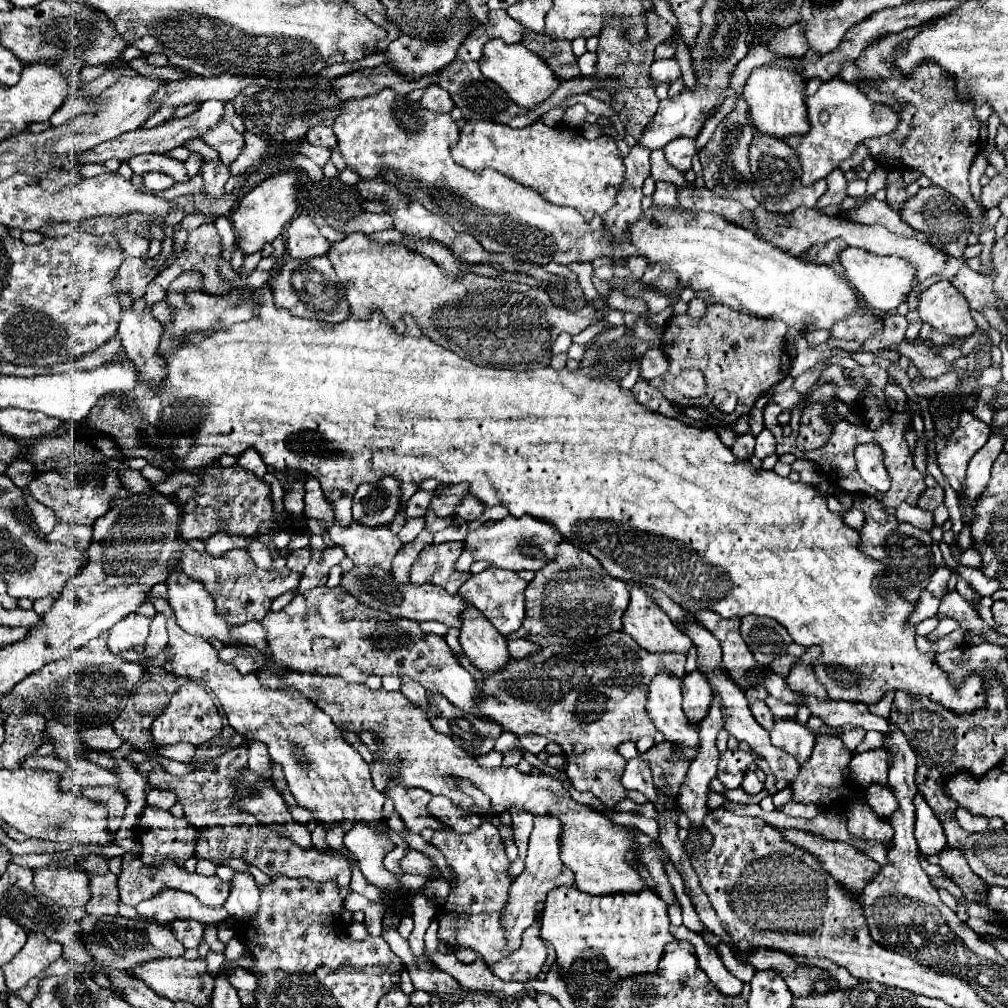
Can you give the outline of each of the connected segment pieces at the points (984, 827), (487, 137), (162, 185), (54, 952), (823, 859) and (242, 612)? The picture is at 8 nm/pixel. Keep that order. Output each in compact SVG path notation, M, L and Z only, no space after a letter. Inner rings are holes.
M964 807L956 809L956 821L968 833L984 833L984 831L1004 829L1004 821L1002 819L988 819L988 817L982 817L982 815L972 815Z
M470 119L462 127L460 141L454 143L450 151L458 165L470 171L482 171L486 167L494 169L516 183L538 191L554 205L574 207L586 219L604 215L614 205L614 191L618 191L624 173L620 151L610 135L588 141L580 129L566 125L548 127L542 121L512 129L494 121Z
M144 173L144 185L152 185L154 189L170 189L174 185L174 179L164 173Z
M28 933L28 941L22 947L22 951L6 967L2 967L8 989L16 993L28 987L32 979L42 977L44 969L60 957L62 957L60 943L50 943L44 939L44 935Z
M782 829L782 837L814 855L822 867L846 887L862 891L862 887L876 875L878 863L862 855L854 845L842 841L830 841L820 835L812 835L800 829Z
M188 547L182 553L180 567L182 571L186 571L186 575L206 587L206 591L214 597L218 611L226 615L226 621L230 625L242 625L246 621L262 621L262 617L270 611L272 601L286 591L296 591L296 585L300 581L300 575L290 569L262 569L254 565L256 563L252 563L252 557L246 549L232 549L222 557L212 557Z

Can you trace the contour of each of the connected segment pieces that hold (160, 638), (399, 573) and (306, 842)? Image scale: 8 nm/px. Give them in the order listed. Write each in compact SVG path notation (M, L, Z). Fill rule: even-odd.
M156 613L152 623L150 623L150 637L148 637L148 647L146 647L146 655L152 657L156 653L160 653L168 643L168 633L166 633L166 617L162 613Z
M420 535L420 537L414 539L410 545L404 545L404 547L398 551L398 555L394 557L394 563L392 563L392 575L398 577L400 583L406 583L406 581L408 581L408 577L410 577L410 567L412 567L412 563L416 561L418 553L420 553L426 545L430 545L430 541Z
M302 825L302 829L286 829L286 835L290 835L294 839L294 843L298 843L300 847L310 847L310 831Z

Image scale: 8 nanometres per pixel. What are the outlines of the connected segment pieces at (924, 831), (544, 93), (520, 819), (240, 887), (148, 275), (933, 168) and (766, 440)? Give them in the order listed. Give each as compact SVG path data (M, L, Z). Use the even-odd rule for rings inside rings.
M920 793L914 797L916 807L916 841L922 851L922 855L938 855L946 847L946 837L942 831L942 825L938 823L934 811L930 811L930 805L922 799Z
M490 39L484 45L484 53L480 57L480 71L486 79L490 79L498 87L502 87L508 93L508 97L522 107L538 105L560 85L560 81L546 67L546 63L542 63L542 59L538 59L538 55L534 55L520 43L508 47L506 43L502 43L502 39Z
M510 807L512 813L512 823L514 823L514 835L516 835L516 843L518 843L518 851L520 851L520 859L526 857L526 847L528 847L528 837L532 831L532 819L534 815L516 807Z
M236 873L232 877L230 899L224 903L228 915L238 921L242 919L252 921L258 911L258 901L260 901L260 889L254 877L248 873Z
M128 257L118 269L114 279L116 291L124 291L130 297L142 297L146 293L146 285L156 277L156 271L144 263L144 259Z
M910 27L904 29L902 33L882 37L874 47L862 51L862 55L856 61L864 81L868 81L872 87L876 87L886 95L894 95L894 99L908 103L908 107L900 113L902 123L894 133L878 139L868 139L864 145L870 149L870 155L886 169L892 171L898 169L904 171L906 167L920 169L934 185L958 197L964 203L964 207L968 207L968 213L976 221L980 221L982 209L972 199L968 189L968 169L974 157L980 153L978 145L980 123L976 121L974 107L970 107L970 101L958 99L954 95L954 83L950 83L950 77L936 63L924 63L922 67L918 67L918 71L914 71L910 79L898 75L898 71L894 71L894 67L888 65L888 53L894 53L894 47L902 39L914 35L914 31L918 29ZM904 93L918 93L918 95L904 95Z
M764 429L764 431L762 431L758 437L756 437L754 455L756 455L758 459L764 459L764 457L772 455L772 453L774 453L774 449L776 449L776 441L774 441L774 435L772 435L768 429Z

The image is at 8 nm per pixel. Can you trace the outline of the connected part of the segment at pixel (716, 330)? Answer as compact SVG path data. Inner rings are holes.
M708 305L702 319L692 319L690 315L674 315L662 333L662 351L666 353L670 367L660 379L652 379L650 385L660 389L664 397L674 399L674 403L680 407L698 405L704 407L710 415L732 423L740 415L750 413L756 399L778 385L790 373L790 355L784 339L786 331L788 327L784 323L772 319L754 319L750 315L742 315L740 311L730 311L722 305ZM682 369L702 371L706 381L706 393L702 397L676 397L674 379L682 373ZM718 391L730 391L738 397L738 405L732 413L720 413L712 405L712 397Z

